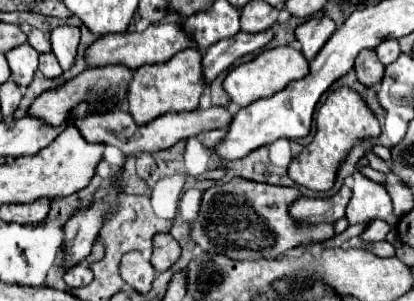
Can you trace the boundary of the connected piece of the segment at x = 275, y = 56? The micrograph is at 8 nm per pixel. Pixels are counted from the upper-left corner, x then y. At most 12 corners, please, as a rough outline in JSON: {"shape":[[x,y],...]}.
{"shape":[[292,46],[232,68],[222,86],[244,108],[308,74]]}

